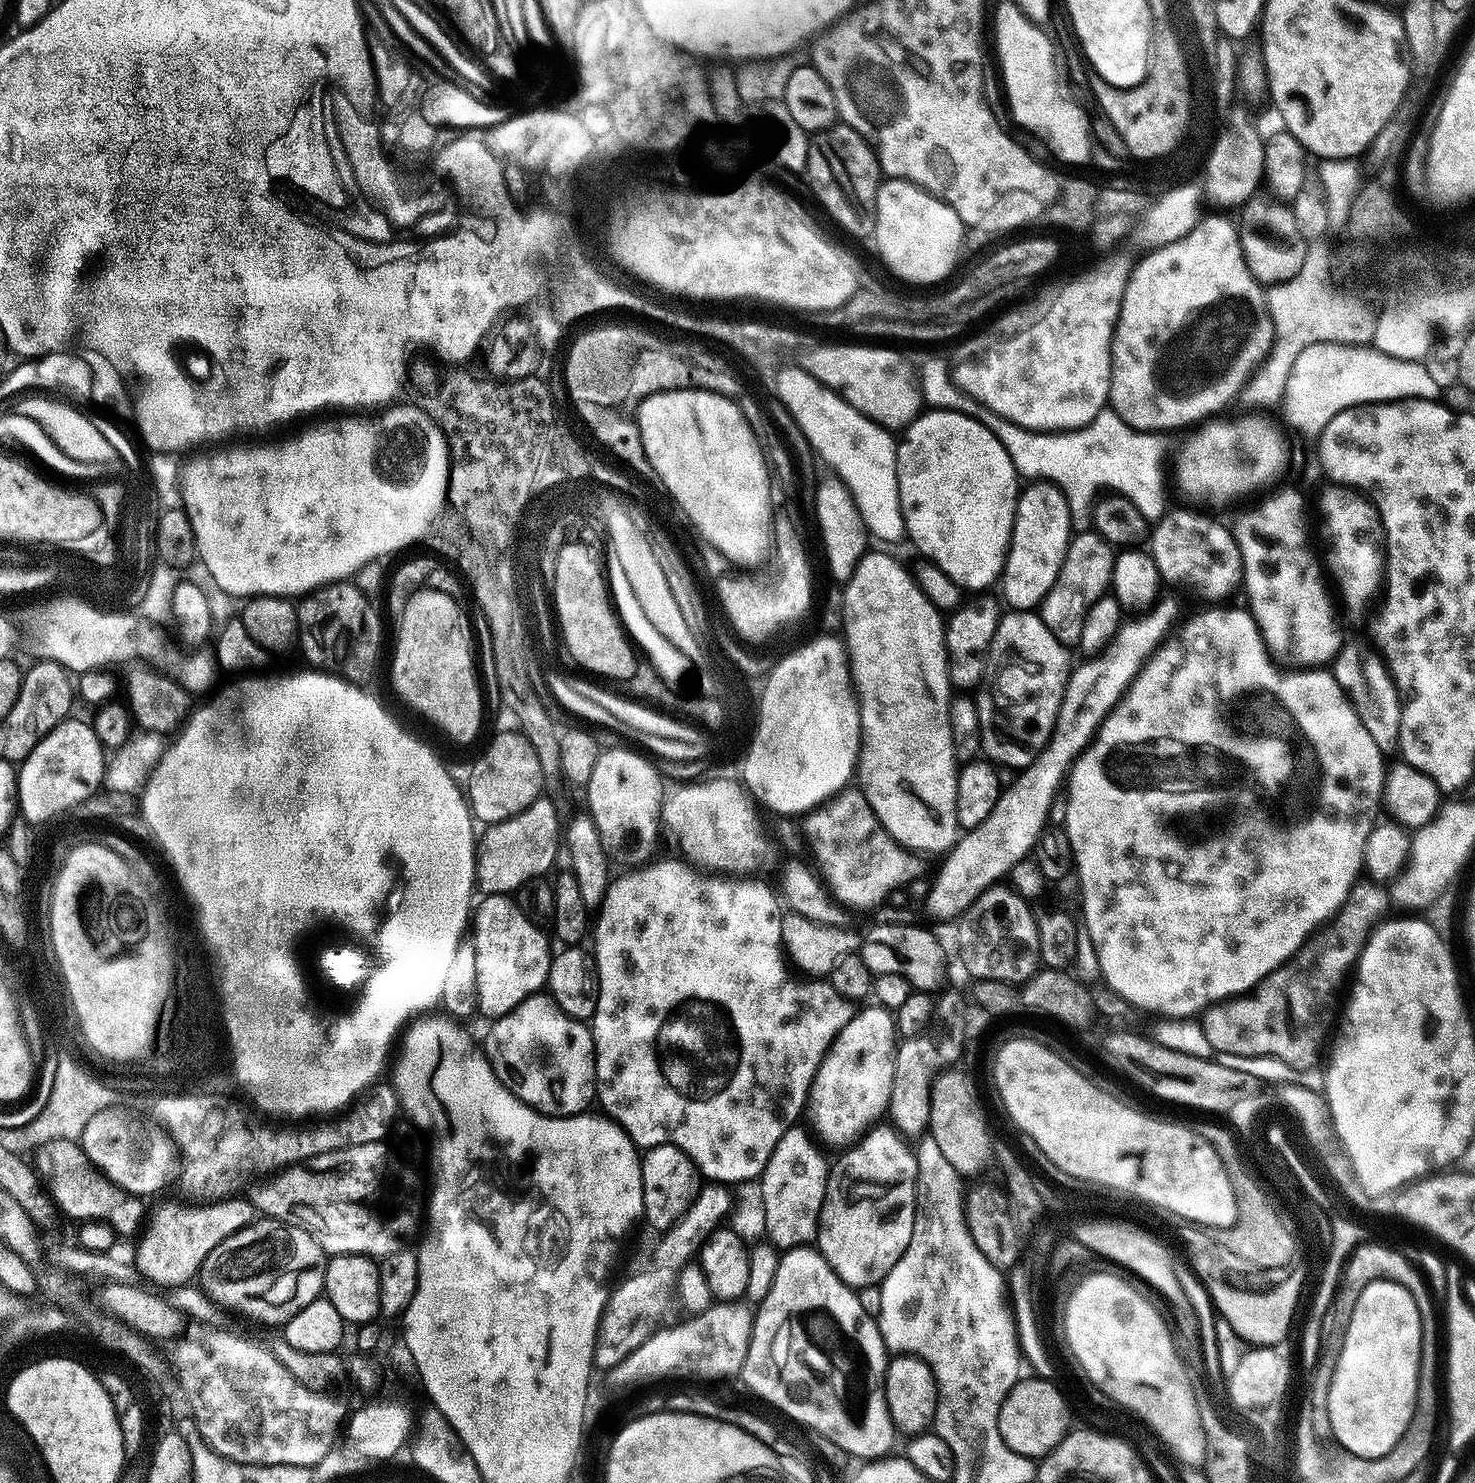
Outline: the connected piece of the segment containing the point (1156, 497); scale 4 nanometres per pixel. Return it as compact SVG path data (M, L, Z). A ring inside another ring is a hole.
M1105 410L1081 428L1058 432L1032 431L1030 434L1030 475L1027 479L1032 482L1047 480L1049 484L1057 484L1063 490L1068 503L1073 506L1084 503L1087 505L1101 490L1119 494L1130 502L1134 502L1134 506L1138 506L1140 513L1149 522L1155 522L1161 520L1170 508L1168 492L1164 489L1164 455L1168 452L1168 444L1164 440L1167 439L1163 435L1154 432L1139 432L1138 429L1122 422L1122 418L1118 418L1116 412Z

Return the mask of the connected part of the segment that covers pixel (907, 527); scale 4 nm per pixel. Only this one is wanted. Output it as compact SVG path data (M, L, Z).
M937 408L927 414L918 416L907 428L903 429L896 446L896 469L898 470L898 498L902 502L902 518L904 519L904 530L907 539L912 539L912 544L921 552L925 561L936 565L938 570L942 570L950 579L959 585L961 589L980 588L983 584L988 584L1002 572L1002 562L1008 556L1008 546L1016 517L1016 498L1018 487L1018 473L1013 464L1009 464L1006 450L1001 448L1000 443L994 439L990 433L984 431L981 424L976 423L974 418L962 416L959 412L948 412L944 408Z

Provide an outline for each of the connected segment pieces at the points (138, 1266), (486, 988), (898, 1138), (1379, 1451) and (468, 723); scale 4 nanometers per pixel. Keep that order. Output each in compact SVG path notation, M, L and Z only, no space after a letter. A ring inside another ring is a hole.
M227 1198L218 1205L198 1208L174 1208L164 1206L147 1221L140 1245L136 1248L134 1267L141 1277L146 1276L152 1283L161 1284L164 1290L187 1285L197 1279L205 1258L230 1234L245 1228L257 1219L258 1213L251 1203ZM202 1220L202 1236L198 1236L198 1223ZM148 1228L148 1230L147 1230Z
M488 894L483 897L484 901L477 903L474 908L474 932L476 928L476 936L474 935L474 943L476 946L476 999L479 1011L485 1012L488 1018L495 1018L498 1016L507 1016L509 1012L513 1012L521 1004L522 1001L537 995L547 985L548 975L550 974L550 966L552 965L552 957L554 955L554 948L548 945L548 940L544 937L544 932L515 904L513 897L508 894Z
M891 1126L867 1129L831 1165L815 1247L851 1288L879 1285L910 1246L916 1217L918 1162L913 1145Z
M1375 1280L1358 1294L1353 1317L1346 1330L1345 1342L1336 1363L1332 1380L1326 1386L1328 1393L1328 1424L1340 1442L1340 1448L1364 1459L1384 1456L1402 1438L1415 1409L1417 1389L1422 1383L1421 1347L1425 1343L1425 1321L1418 1314L1414 1298L1401 1284L1393 1280Z
M432 586L413 594L406 602L406 606L398 614L400 629L396 632L396 653L392 656L392 684L396 687L396 692L413 708L416 712L421 712L432 724L437 724L446 735L452 740L457 740L460 744L468 744L480 732L480 723L484 720L484 700L480 697L480 680L476 677L476 656L472 653L472 624L468 621L466 613L460 609L460 604L452 596L447 596L444 592L435 592Z

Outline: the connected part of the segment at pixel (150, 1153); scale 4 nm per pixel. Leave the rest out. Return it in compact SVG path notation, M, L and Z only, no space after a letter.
M97 1110L90 1122L86 1124L84 1132L78 1141L85 1154L90 1158L90 1162L107 1180L114 1182L120 1188L125 1188L130 1194L141 1198L149 1198L155 1194L159 1188L167 1186L173 1181L174 1173L177 1171L177 1159L171 1154L171 1142L153 1130L151 1127L135 1124L132 1120L127 1120L120 1112L104 1112Z

